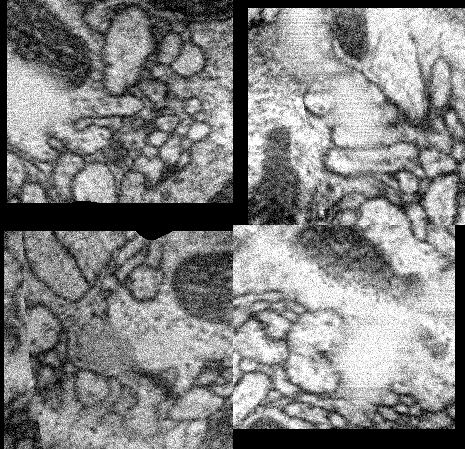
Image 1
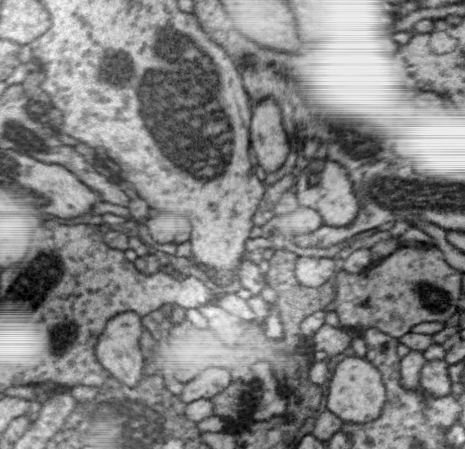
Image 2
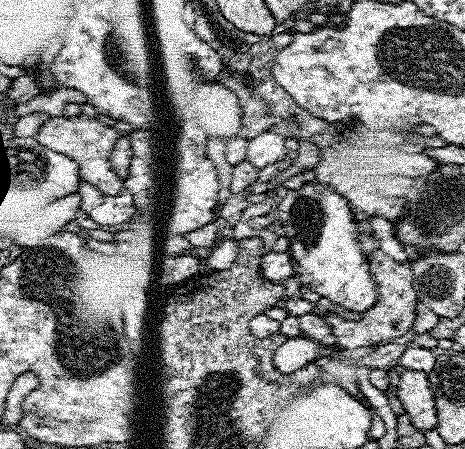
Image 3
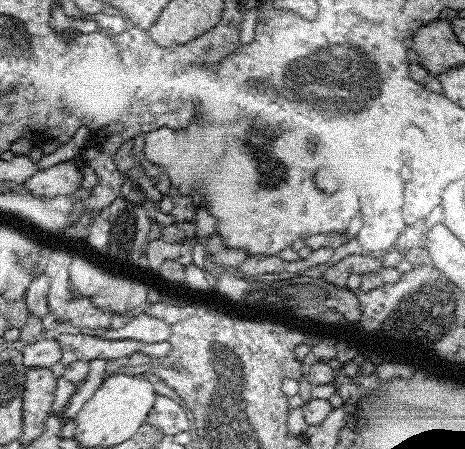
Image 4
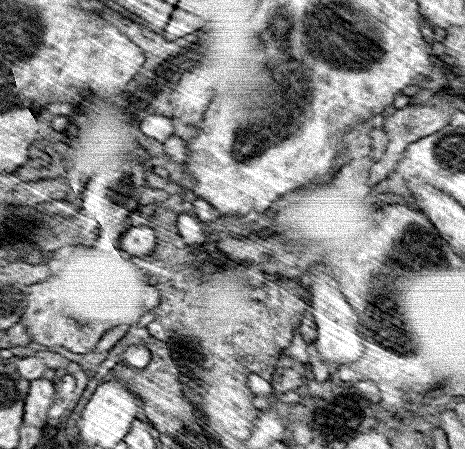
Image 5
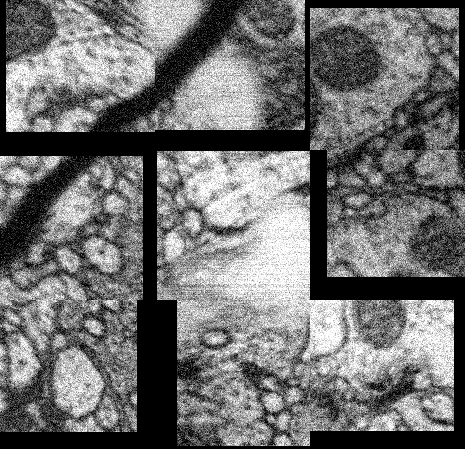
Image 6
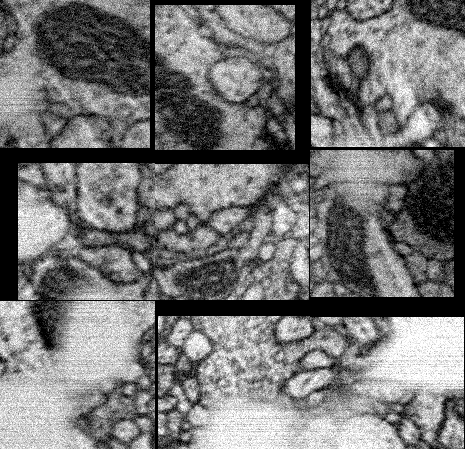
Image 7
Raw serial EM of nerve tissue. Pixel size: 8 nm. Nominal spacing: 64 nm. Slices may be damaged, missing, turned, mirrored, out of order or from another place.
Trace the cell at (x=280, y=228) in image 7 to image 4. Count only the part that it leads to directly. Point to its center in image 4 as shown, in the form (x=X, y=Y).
(x=170, y=234)

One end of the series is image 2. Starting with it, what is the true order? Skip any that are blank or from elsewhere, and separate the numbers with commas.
2, 6, 5, 3, 4, 1, 7

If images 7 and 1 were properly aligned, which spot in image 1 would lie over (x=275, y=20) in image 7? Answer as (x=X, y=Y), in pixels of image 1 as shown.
(x=73, y=272)

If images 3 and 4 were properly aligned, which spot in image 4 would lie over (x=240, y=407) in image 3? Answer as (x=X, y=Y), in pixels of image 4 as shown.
(x=207, y=376)

